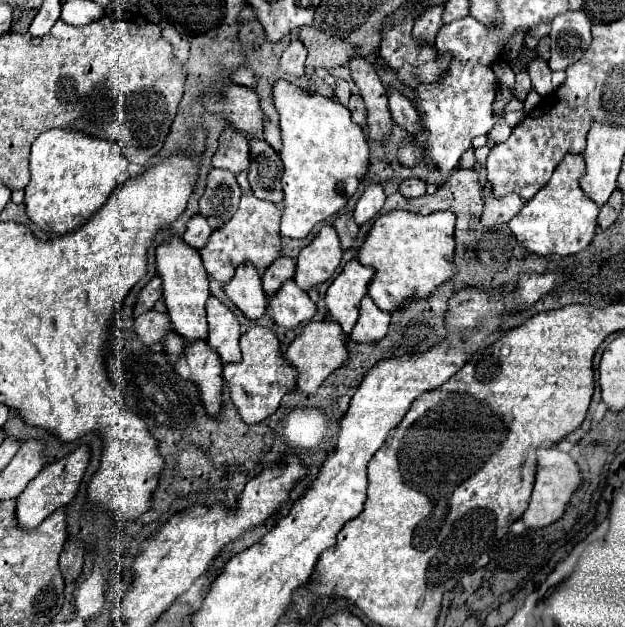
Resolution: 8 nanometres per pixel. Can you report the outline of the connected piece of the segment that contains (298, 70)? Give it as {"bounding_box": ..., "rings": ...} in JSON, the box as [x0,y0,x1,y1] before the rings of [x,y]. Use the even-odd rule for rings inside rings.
{"bounding_box":[281,40,307,76],"rings":[[[293,40],[281,56],[281,68],[289,74],[299,76],[305,70],[305,58],[307,58],[307,48],[303,46],[303,42]]]}

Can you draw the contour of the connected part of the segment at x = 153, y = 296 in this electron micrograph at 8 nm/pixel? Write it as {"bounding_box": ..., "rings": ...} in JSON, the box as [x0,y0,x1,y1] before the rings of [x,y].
{"bounding_box":[135,278,161,316],"rings":[[[153,278],[139,294],[139,300],[137,300],[137,306],[135,306],[135,316],[143,314],[143,312],[149,312],[155,302],[161,298],[161,278]]]}

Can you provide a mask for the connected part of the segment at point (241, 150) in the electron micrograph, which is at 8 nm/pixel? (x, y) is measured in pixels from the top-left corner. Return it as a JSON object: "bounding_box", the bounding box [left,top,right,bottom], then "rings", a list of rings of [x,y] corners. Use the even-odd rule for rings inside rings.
{"bounding_box":[213,126,249,174],"rings":[[[229,126],[221,138],[219,138],[219,150],[213,156],[213,166],[231,170],[233,174],[239,174],[249,168],[249,140],[239,134],[233,126]]]}

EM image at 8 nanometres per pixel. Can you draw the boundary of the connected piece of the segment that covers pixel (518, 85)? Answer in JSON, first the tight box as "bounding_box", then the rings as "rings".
{"bounding_box":[515,70,531,100],"rings":[[[523,70],[517,74],[517,82],[515,82],[515,98],[519,100],[525,100],[527,92],[531,90],[531,80],[529,80],[529,74]]]}

